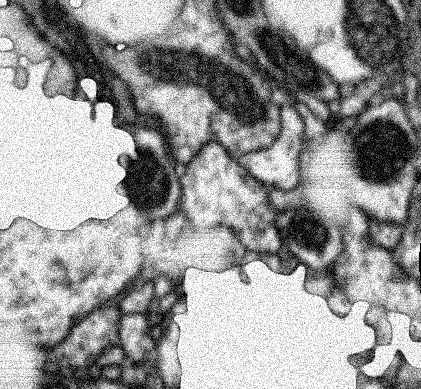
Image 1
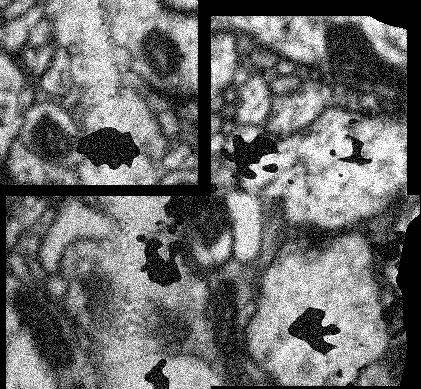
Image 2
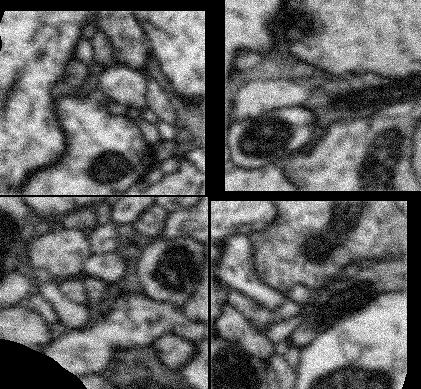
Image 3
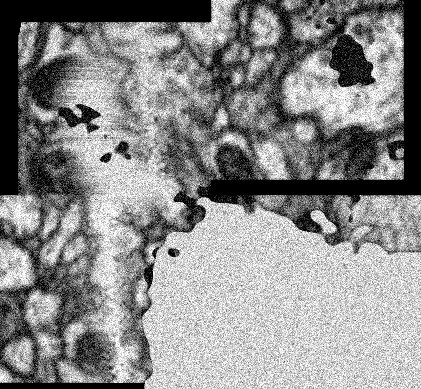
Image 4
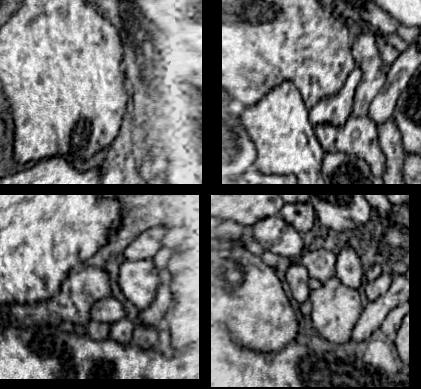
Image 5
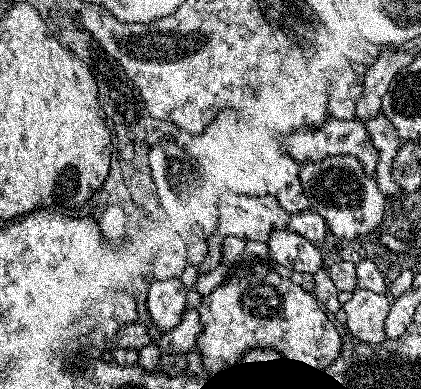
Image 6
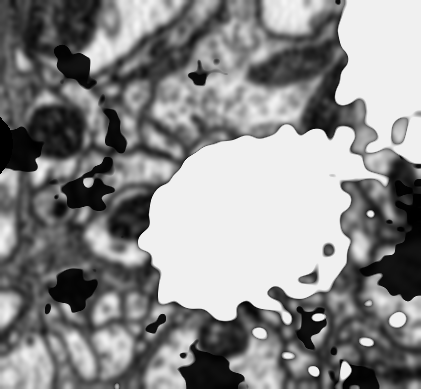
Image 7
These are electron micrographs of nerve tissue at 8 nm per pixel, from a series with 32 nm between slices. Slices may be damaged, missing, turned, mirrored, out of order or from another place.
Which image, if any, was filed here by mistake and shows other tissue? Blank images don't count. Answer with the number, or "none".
none

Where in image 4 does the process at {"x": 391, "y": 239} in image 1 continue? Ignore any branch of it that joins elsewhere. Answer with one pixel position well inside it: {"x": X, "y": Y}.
{"x": 19, "y": 353}

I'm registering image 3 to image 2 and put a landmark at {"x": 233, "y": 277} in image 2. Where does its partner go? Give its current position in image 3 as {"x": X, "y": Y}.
{"x": 334, "y": 98}

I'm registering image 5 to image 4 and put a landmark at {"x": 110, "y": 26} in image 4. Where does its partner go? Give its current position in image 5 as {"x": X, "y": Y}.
{"x": 378, "y": 160}

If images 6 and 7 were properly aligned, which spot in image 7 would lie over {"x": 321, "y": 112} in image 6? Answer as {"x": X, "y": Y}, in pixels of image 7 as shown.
{"x": 145, "y": 145}

